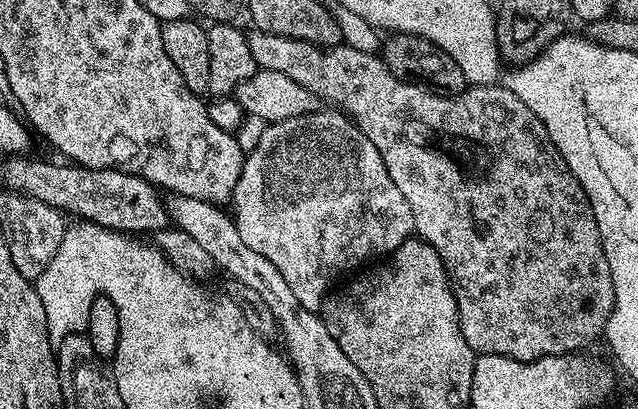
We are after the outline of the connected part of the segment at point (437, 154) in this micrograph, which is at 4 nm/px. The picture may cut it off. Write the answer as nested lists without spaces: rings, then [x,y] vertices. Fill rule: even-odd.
[[[251,29],[248,34],[252,48],[252,60],[256,60],[258,69],[268,72],[281,72],[300,84],[300,88],[308,88],[318,97],[319,103],[329,104],[345,114],[357,126],[372,144],[376,144],[376,152],[380,152],[380,160],[384,160],[384,168],[388,168],[388,176],[392,176],[392,184],[400,188],[404,200],[408,200],[408,208],[412,208],[412,220],[417,237],[425,240],[440,256],[450,285],[454,287],[454,299],[458,309],[460,328],[464,332],[464,340],[473,348],[475,355],[495,354],[508,356],[521,362],[540,360],[544,356],[572,354],[585,351],[589,342],[603,337],[610,313],[614,310],[614,285],[612,272],[608,268],[608,256],[604,256],[604,244],[600,240],[600,228],[596,224],[596,216],[592,212],[592,204],[584,192],[584,188],[572,176],[564,156],[552,144],[542,121],[535,116],[532,108],[520,100],[505,85],[470,86],[454,93],[435,92],[422,84],[403,82],[382,61],[377,53],[360,52],[345,44],[323,48],[314,46],[304,40],[292,40],[288,36],[272,36],[272,32]]]

